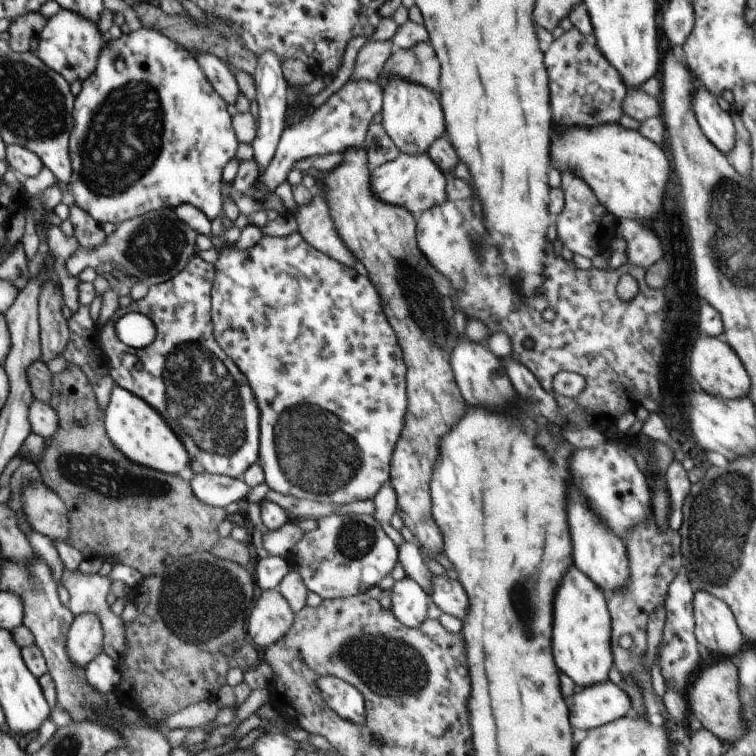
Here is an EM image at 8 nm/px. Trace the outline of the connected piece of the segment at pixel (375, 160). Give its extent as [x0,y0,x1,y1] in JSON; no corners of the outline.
[363,122,400,166]

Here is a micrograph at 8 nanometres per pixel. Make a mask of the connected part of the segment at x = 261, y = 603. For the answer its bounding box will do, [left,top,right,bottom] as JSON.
[247,589,294,648]

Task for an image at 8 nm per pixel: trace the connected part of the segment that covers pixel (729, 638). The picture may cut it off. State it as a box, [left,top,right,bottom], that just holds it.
[692,590,744,654]

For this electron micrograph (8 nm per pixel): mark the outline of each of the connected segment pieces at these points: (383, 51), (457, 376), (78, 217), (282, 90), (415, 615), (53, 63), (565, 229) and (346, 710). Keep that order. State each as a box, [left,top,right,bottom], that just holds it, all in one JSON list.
[[351,39,394,83],[450,336,514,408],[69,202,106,250],[251,52,290,175],[391,577,428,628],[37,8,102,83],[558,172,618,258],[316,676,366,726]]

